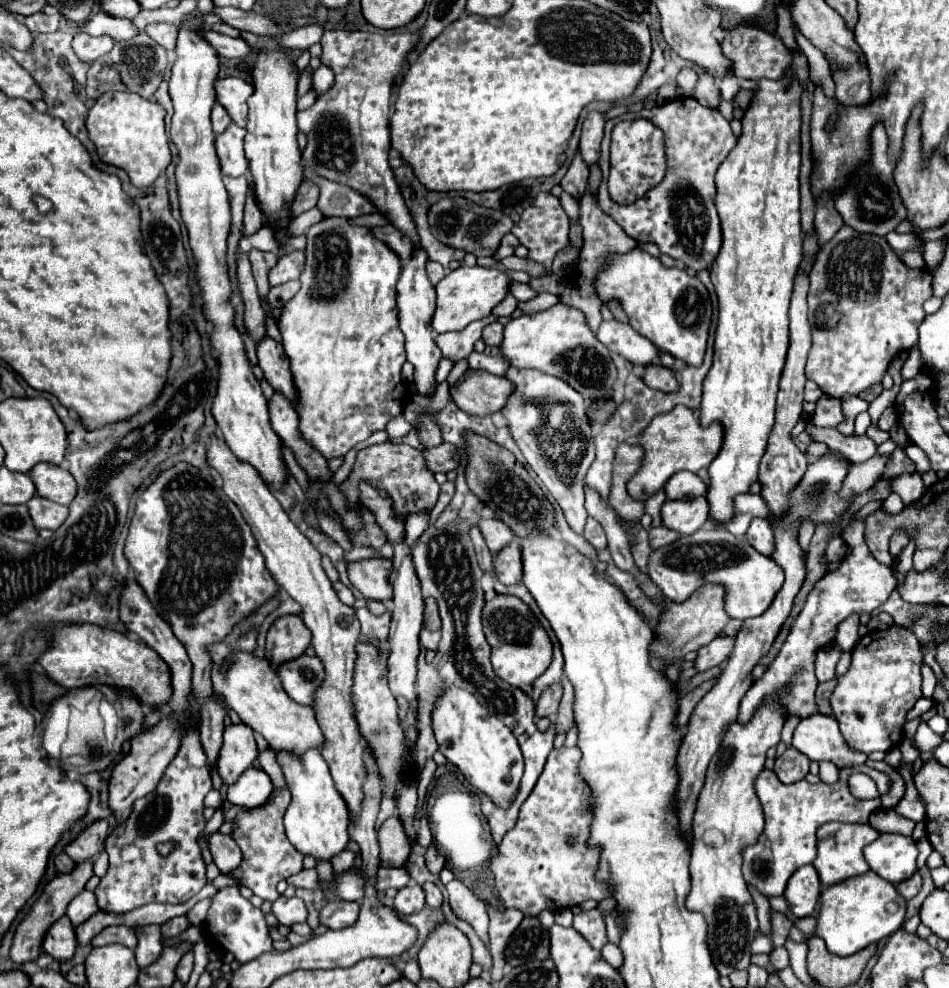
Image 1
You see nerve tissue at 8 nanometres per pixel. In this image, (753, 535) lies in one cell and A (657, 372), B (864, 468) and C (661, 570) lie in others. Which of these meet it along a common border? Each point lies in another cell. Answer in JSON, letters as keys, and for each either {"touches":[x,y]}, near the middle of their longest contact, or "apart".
{"A":"apart","B":"apart","C":{"touches":[755,549]}}

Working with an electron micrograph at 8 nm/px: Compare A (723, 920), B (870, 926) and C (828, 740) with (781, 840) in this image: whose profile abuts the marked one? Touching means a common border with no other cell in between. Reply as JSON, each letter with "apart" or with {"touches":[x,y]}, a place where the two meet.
{"A":{"touches":[762,828]},"B":"apart","C":{"touches":[852,766]}}

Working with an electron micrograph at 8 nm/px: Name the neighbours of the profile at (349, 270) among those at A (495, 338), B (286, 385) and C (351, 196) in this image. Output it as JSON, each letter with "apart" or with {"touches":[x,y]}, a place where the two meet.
{"A":"apart","B":{"touches":[291,372]},"C":{"touches":[338,215]}}

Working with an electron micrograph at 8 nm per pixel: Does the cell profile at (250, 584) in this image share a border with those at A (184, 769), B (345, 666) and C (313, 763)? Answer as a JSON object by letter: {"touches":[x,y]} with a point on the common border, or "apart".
{"A":{"touches":[203,751]},"B":{"touches":[253,536]},"C":"apart"}

